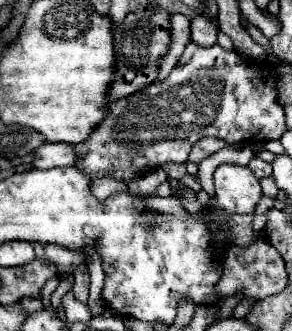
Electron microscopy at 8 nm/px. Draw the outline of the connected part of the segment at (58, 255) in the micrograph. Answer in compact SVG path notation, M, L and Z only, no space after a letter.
M44 244L44 252L52 262L56 262L56 266L60 266L60 276L72 274L74 268L86 260L86 254L82 250L70 250L58 244Z

